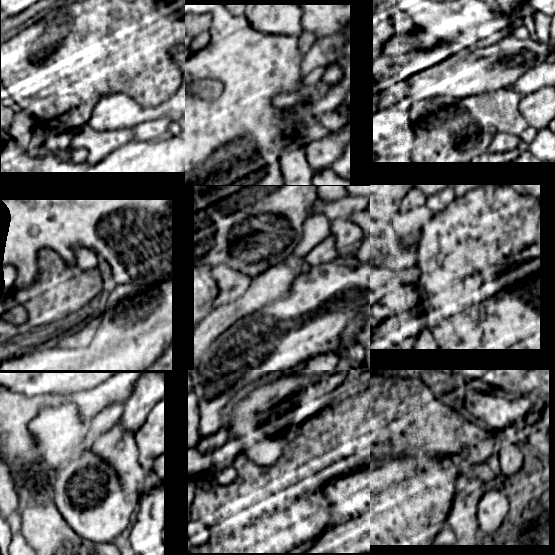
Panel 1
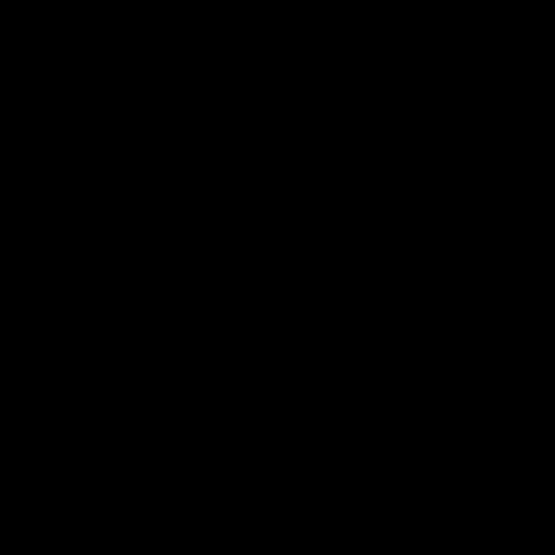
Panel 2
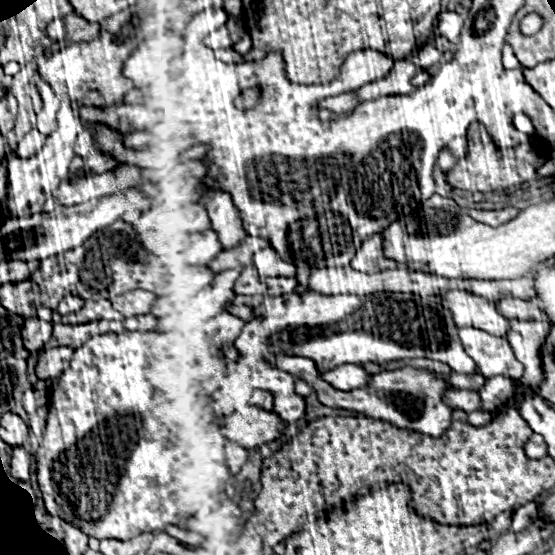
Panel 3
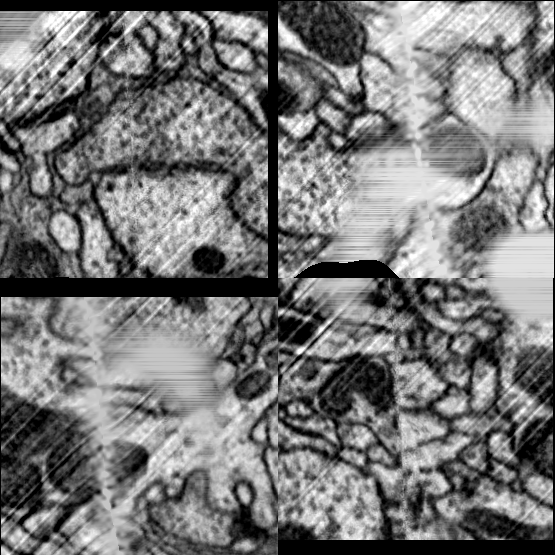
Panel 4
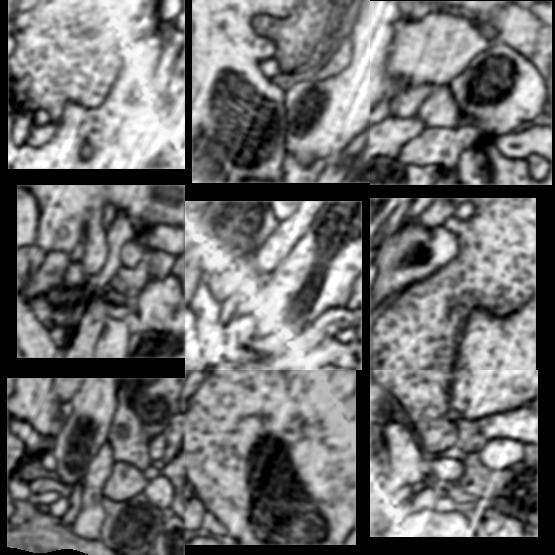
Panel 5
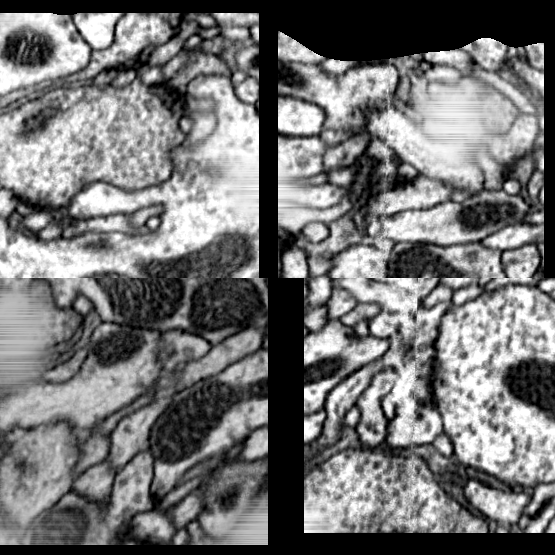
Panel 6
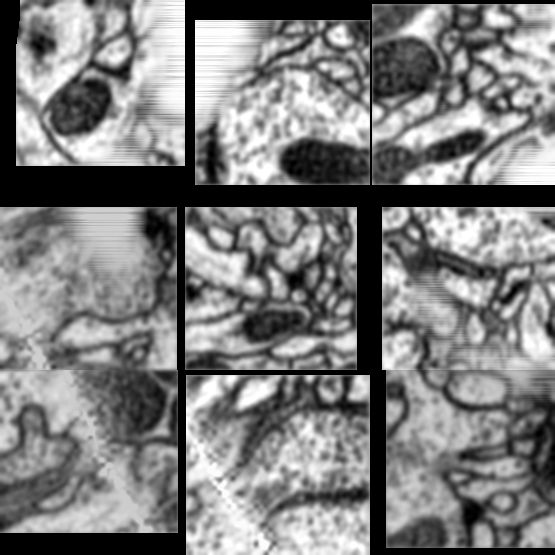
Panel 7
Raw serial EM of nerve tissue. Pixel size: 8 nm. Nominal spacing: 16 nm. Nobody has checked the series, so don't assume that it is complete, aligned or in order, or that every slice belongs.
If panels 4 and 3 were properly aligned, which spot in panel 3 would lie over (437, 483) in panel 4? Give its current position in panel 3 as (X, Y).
(228, 325)

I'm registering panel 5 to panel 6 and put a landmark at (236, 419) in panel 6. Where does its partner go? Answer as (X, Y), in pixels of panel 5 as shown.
(349, 255)

